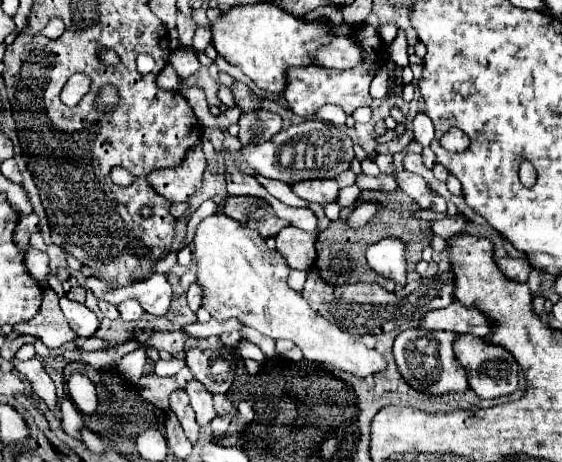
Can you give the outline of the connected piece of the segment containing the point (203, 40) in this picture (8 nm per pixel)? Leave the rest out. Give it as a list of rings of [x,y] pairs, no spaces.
[[[197,25],[195,37],[193,37],[193,49],[203,51],[209,43],[211,43],[211,31],[207,27],[203,27],[203,25]]]

